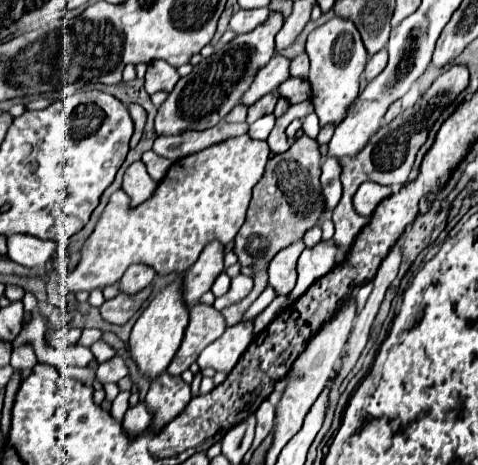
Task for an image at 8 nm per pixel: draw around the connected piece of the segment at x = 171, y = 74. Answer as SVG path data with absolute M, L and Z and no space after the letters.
M158 59L158 61L152 61L148 65L148 71L146 71L144 79L146 79L146 91L152 95L152 93L162 91L162 89L172 91L172 87L180 79L180 75L176 73L176 69L170 63Z

